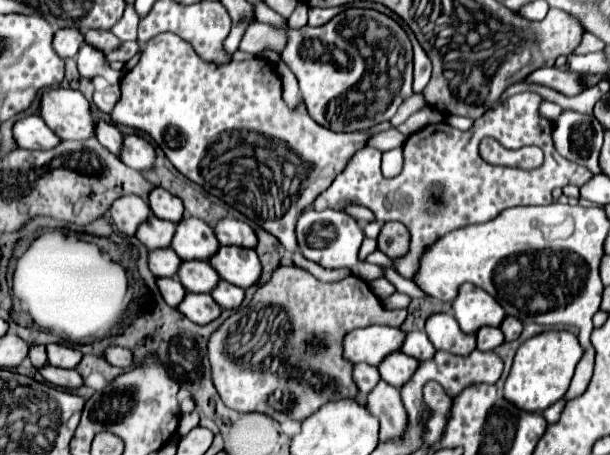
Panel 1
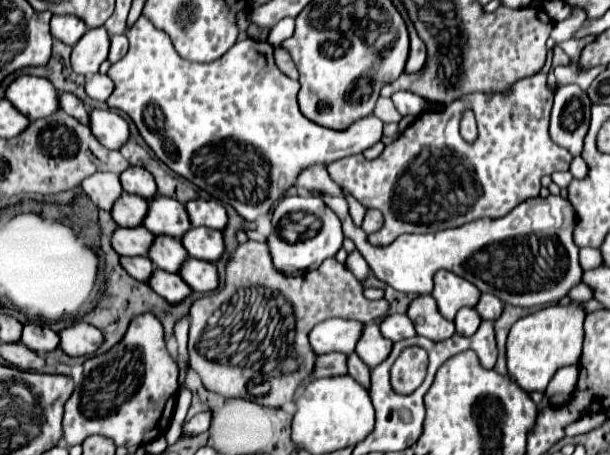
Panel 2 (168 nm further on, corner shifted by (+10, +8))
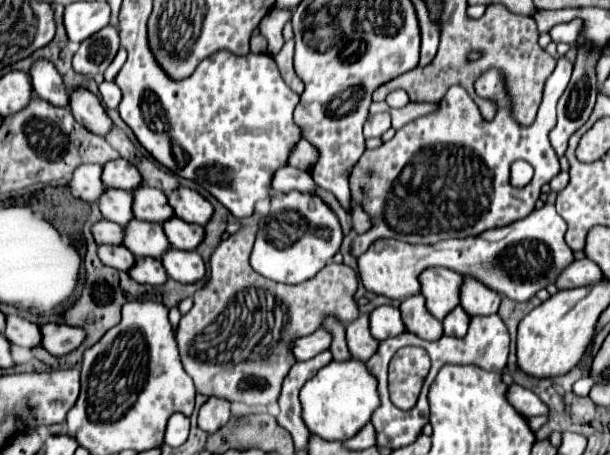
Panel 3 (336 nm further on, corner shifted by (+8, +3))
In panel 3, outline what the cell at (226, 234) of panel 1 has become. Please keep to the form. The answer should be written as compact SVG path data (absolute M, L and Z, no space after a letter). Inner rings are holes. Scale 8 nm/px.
M188 187L174 189L174 193L168 195L168 205L174 209L176 217L198 225L206 225L214 211L212 205L198 191Z

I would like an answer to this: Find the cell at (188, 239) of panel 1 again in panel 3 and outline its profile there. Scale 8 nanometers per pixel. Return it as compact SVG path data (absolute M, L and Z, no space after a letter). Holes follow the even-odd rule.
M138 185L138 189L134 189L132 195L134 195L134 217L136 219L164 223L166 219L174 217L174 211L168 205L168 199L160 189Z

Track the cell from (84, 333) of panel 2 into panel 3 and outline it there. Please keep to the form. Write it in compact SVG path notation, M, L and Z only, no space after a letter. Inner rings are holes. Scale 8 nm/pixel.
M44 323L42 329L42 347L50 355L66 355L72 349L76 349L84 341L84 331L70 325L58 325L58 323Z

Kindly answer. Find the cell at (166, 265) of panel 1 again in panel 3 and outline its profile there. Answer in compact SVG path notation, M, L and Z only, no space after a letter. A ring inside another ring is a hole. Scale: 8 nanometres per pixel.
M96 221L92 225L92 237L96 243L106 243L106 245L120 245L124 237L122 225L114 225L114 221Z

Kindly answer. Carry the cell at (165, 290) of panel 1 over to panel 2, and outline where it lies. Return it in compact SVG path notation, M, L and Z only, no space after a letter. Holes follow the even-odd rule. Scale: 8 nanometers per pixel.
M122 256L122 266L134 280L142 280L142 282L148 282L152 278L152 272L154 272L152 260L148 260L144 256L136 256L136 258Z

